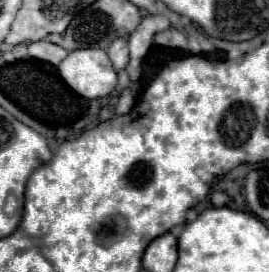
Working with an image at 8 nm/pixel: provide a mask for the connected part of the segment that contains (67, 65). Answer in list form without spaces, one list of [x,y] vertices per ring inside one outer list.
[[[99,48],[73,50],[59,64],[59,74],[65,84],[87,100],[107,96],[115,84],[115,70],[105,54]]]

